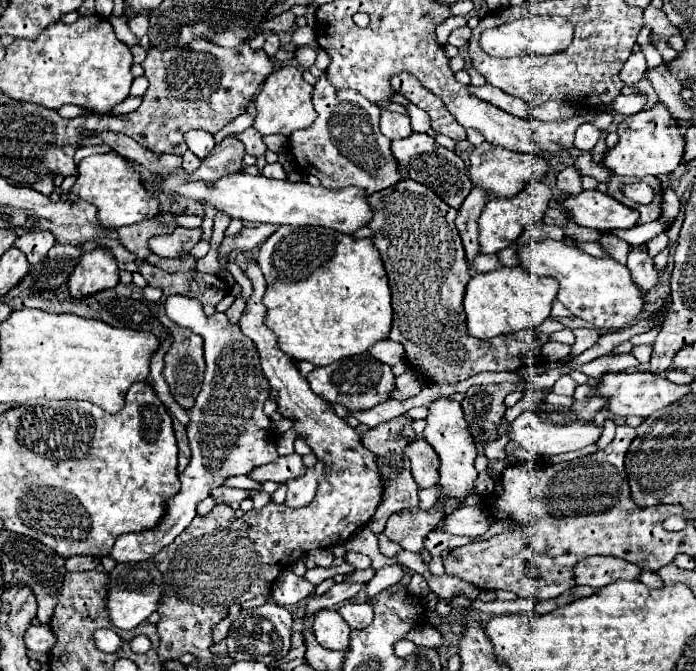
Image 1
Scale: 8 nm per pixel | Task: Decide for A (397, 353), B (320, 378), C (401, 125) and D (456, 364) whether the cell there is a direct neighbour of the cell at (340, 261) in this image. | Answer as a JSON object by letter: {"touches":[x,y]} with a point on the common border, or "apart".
{"A":{"touches":[378,341]},"B":{"touches":[342,358]},"C":"apart","D":{"touches":[388,284]}}

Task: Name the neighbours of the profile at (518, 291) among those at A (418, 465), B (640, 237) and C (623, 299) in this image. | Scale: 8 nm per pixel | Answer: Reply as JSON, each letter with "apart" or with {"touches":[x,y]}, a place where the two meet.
{"A":"apart","B":"apart","C":{"touches":[542,276]}}

